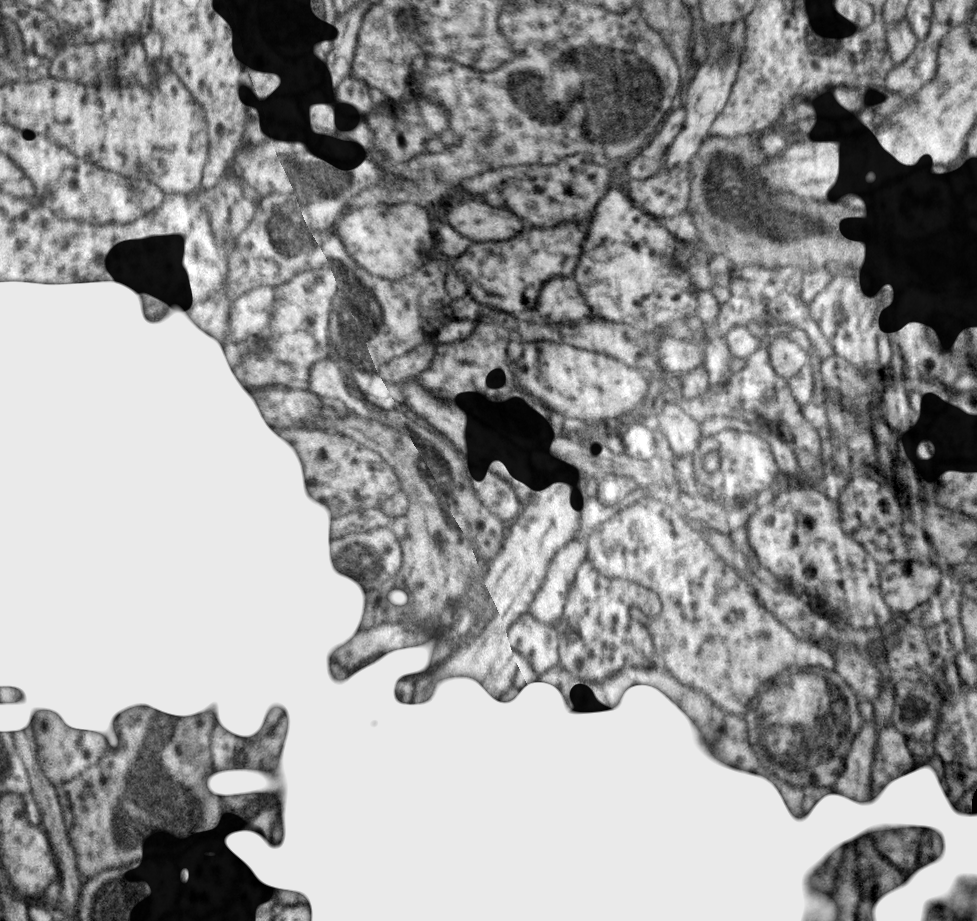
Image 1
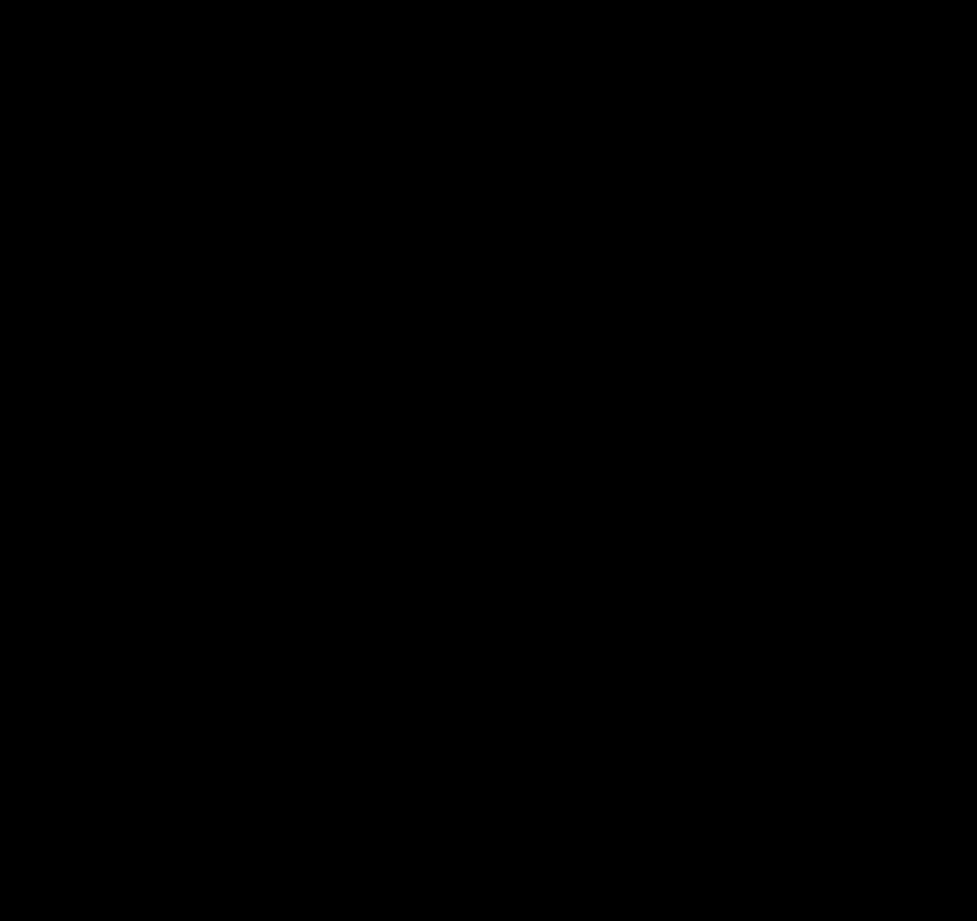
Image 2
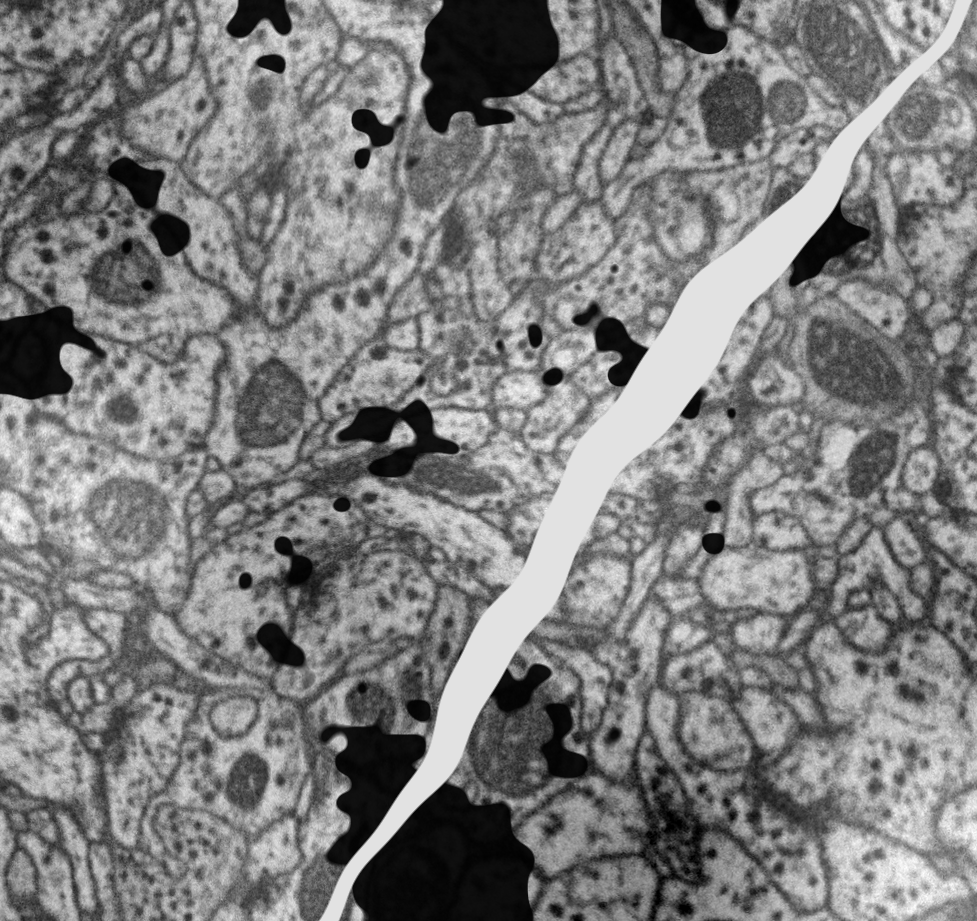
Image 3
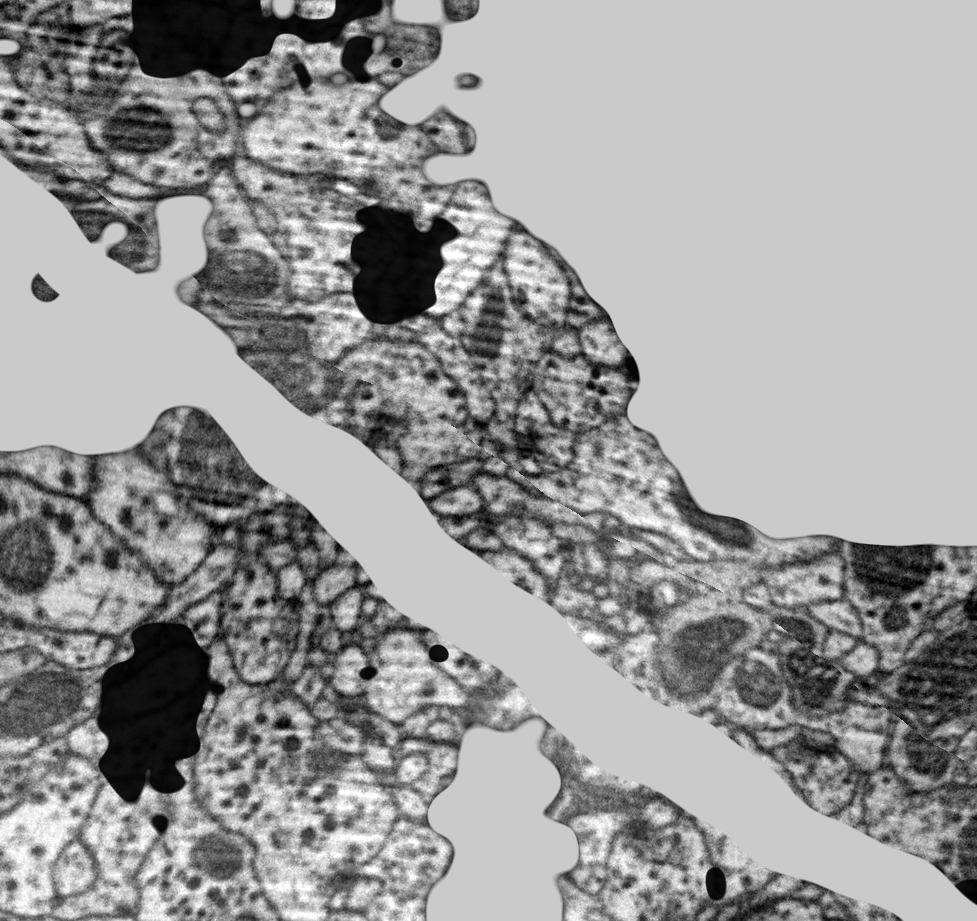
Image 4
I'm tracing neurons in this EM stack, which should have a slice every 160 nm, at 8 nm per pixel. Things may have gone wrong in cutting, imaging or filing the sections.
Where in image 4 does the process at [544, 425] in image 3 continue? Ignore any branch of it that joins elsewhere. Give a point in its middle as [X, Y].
[579, 396]

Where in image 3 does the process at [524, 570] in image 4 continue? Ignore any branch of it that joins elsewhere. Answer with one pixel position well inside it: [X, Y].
[777, 530]

